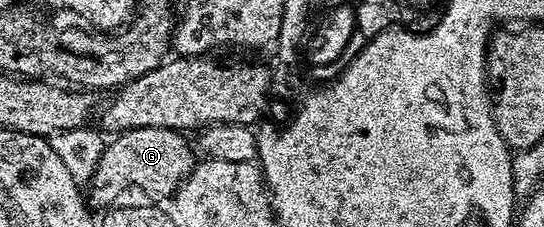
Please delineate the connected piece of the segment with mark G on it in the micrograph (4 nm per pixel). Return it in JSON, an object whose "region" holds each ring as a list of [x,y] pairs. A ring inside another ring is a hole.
{"region":[[[136,128],[121,131],[106,143],[104,156],[88,183],[88,202],[91,207],[110,208],[119,201],[118,197],[129,186],[135,186],[147,194],[147,199],[169,199],[178,186],[184,181],[196,165],[195,147],[190,147],[187,135],[180,130],[168,128]],[[115,201],[115,202],[114,202]]]}

